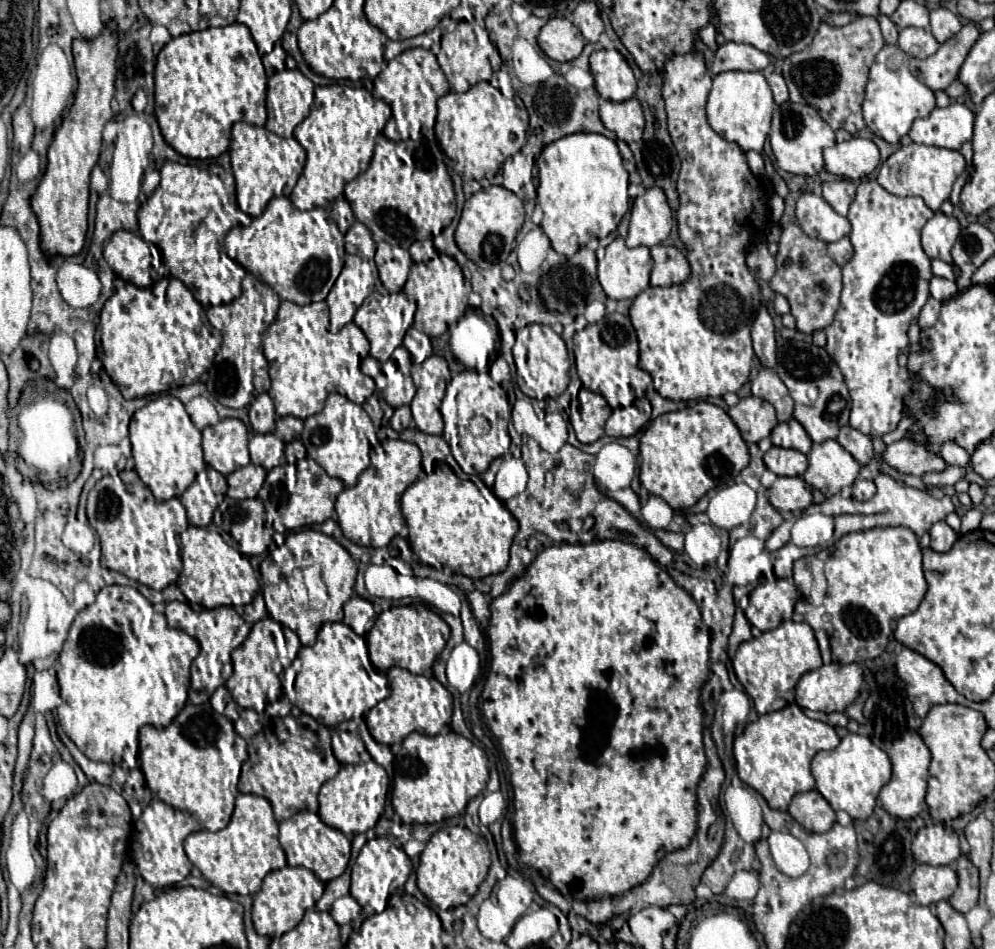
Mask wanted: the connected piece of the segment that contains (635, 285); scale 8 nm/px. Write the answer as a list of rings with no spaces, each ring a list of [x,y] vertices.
[[[617,237],[599,261],[599,283],[609,299],[633,299],[649,287],[651,255],[649,247],[625,247]]]

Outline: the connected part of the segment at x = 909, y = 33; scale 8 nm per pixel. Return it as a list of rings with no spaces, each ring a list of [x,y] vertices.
[[[905,27],[903,31],[899,31],[899,47],[909,55],[909,57],[917,57],[917,59],[925,59],[929,55],[933,55],[939,49],[939,43],[935,41],[935,37],[919,27]]]

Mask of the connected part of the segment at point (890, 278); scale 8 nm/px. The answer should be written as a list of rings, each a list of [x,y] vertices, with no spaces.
[[[865,179],[857,187],[857,197],[849,207],[847,219],[851,221],[851,245],[853,257],[847,265],[841,267],[843,271],[843,291],[841,303],[833,317],[833,323],[827,325],[827,353],[839,365],[849,395],[851,395],[851,417],[849,425],[859,429],[869,437],[881,437],[897,427],[903,417],[903,401],[911,393],[911,371],[899,365],[899,353],[909,355],[909,337],[907,329],[919,317],[919,311],[931,297],[929,283],[933,279],[931,273],[931,259],[921,249],[919,233],[921,227],[933,217],[935,213],[923,203],[921,197],[897,197],[885,191],[877,181]]]

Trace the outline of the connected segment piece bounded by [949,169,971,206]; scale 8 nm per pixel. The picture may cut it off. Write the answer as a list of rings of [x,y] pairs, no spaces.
[[[965,169],[953,185],[949,199],[954,206],[960,205],[960,193],[968,177],[970,176],[970,173],[971,171],[969,169]]]

